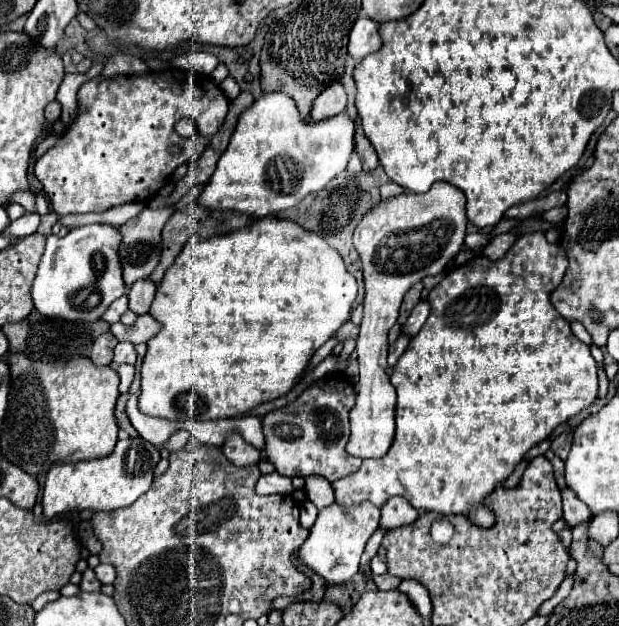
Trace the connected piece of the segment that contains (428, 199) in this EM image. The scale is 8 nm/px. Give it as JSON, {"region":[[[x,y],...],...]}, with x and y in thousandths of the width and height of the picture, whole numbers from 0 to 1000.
{"region":[[[703,292],[683,312],[667,312],[661,305],[651,305],[648,312],[612,321],[609,327],[596,334],[596,340],[577,359],[570,372],[570,391],[586,417],[590,474],[586,474],[586,513],[580,522],[583,532],[577,542],[583,605],[577,612],[577,644],[564,660],[564,673],[567,673],[567,698],[561,708],[564,727],[577,727],[583,733],[616,733],[628,720],[635,708],[635,695],[638,695],[638,621],[632,618],[628,596],[625,596],[625,532],[641,516],[651,471],[661,465],[664,455],[683,449],[687,442],[703,442],[725,427],[732,411],[748,395],[751,366],[754,366],[751,308],[745,308],[745,302],[725,292]]]}

